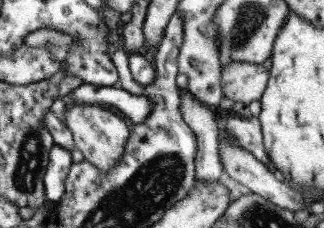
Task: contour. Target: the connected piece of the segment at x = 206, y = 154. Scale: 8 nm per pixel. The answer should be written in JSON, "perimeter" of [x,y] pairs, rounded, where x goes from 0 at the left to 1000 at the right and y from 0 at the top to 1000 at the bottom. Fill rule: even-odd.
{"perimeter":[[[549,390],[552,491],[568,544],[599,583],[605,640],[602,728],[605,794],[651,803],[691,763],[673,684],[679,570],[664,531],[660,478],[611,447],[577,390]]]}

